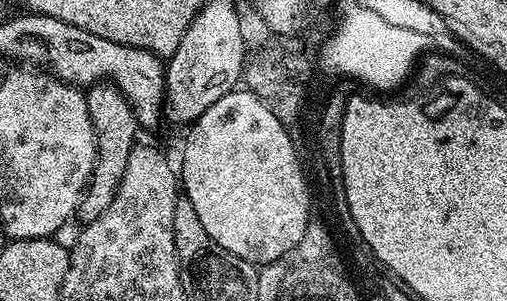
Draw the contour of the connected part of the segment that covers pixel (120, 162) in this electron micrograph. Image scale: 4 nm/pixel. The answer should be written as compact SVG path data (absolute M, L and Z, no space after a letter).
M96 82L85 91L86 103L88 104L88 116L92 118L92 128L98 145L98 155L94 161L94 172L85 194L82 195L82 203L78 206L77 221L89 224L96 220L96 216L108 212L108 204L116 196L116 190L124 180L124 168L128 168L128 156L130 150L136 144L134 138L140 133L140 127L134 109L128 104L128 100L116 87L109 82Z

